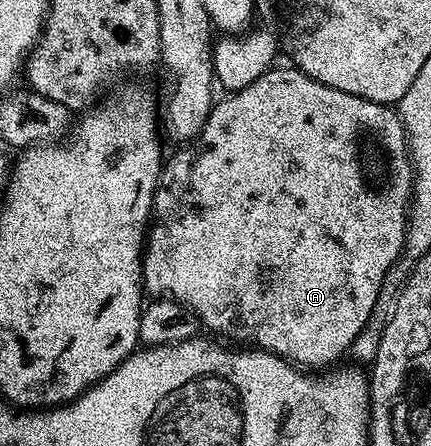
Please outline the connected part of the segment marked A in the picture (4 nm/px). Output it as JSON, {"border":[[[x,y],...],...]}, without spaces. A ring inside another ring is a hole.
{"border":[[[268,69],[259,78],[252,80],[252,84],[222,96],[226,98],[219,97],[210,109],[208,120],[198,137],[175,149],[178,151],[174,158],[165,159],[162,173],[158,176],[158,186],[154,189],[152,221],[142,251],[142,284],[147,295],[169,296],[173,301],[182,303],[205,329],[207,326],[211,330],[211,335],[223,334],[224,337],[231,338],[226,340],[234,344],[245,343],[242,341],[250,338],[251,347],[278,354],[299,368],[330,368],[339,361],[337,358],[345,350],[347,353],[353,347],[362,329],[375,317],[374,305],[382,294],[386,273],[406,250],[410,199],[414,193],[414,163],[410,157],[410,148],[406,145],[406,133],[397,109],[384,102],[364,100],[360,96],[328,88],[322,82],[312,80],[303,70],[278,69]],[[282,146],[286,146],[290,153],[290,166],[302,186],[294,186],[291,190],[281,190],[278,186],[271,190],[257,190],[250,186],[253,178],[262,178],[265,174],[274,182],[289,176],[289,168],[282,163]],[[186,201],[194,206],[182,206]]]}

